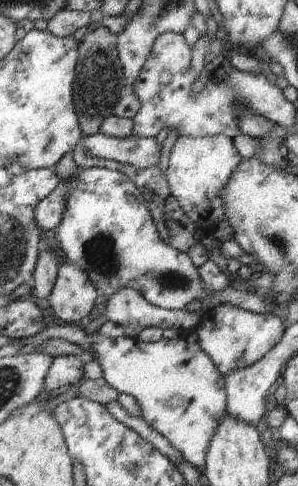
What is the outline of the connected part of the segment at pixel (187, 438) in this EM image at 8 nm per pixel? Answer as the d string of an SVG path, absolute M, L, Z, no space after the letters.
M66 323L65 326L55 325L55 328L49 328L43 336L45 336L43 340L46 341L53 336L53 339L63 338L73 344L79 344L92 358L95 357L111 387L136 399L143 412L142 419L181 454L184 462L199 470L205 466L207 448L214 439L221 416L226 415L226 398L223 376L198 344L197 334L193 330L180 330L177 336L169 340L161 338L155 343L145 343L139 337L106 338L98 332L88 333L81 324Z

